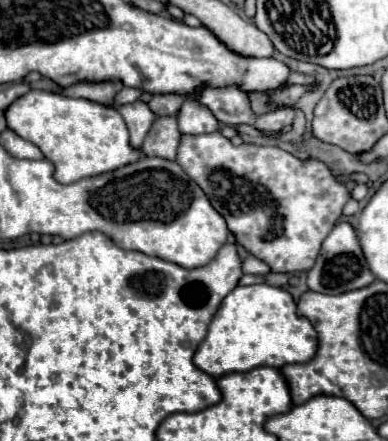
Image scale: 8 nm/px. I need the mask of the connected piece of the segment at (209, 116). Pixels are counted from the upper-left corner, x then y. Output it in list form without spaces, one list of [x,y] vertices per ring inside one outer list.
[[[190,98],[180,106],[176,120],[182,134],[208,134],[220,128],[220,122],[214,118],[214,114],[196,98]]]

